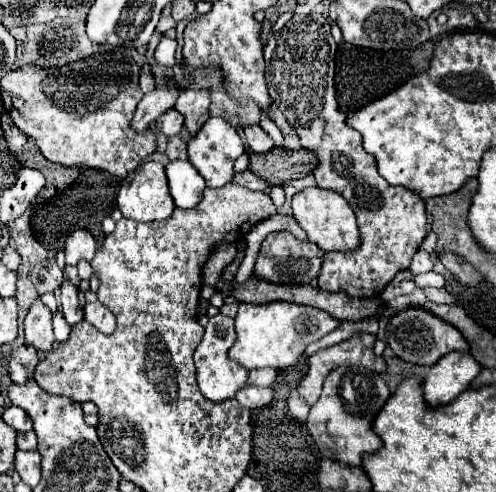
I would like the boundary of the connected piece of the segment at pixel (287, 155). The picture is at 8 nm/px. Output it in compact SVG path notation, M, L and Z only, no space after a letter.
M274 147L268 153L250 157L250 171L270 185L284 185L292 179L306 177L318 165L318 157L308 149L290 151L286 147Z

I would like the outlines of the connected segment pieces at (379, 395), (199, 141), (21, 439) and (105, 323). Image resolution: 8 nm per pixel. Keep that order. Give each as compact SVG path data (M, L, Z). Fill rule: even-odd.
M362 365L342 367L328 373L328 377L324 379L322 395L312 405L306 419L308 431L314 437L320 453L328 459L334 459L352 467L362 467L362 457L368 453L376 453L376 449L382 447L382 439L374 433L372 423L380 413L380 409L390 399L390 395L392 393L388 385L382 381L382 377L376 371L370 371ZM340 387L342 387L342 395L340 395Z
M210 117L202 131L188 141L188 159L206 179L208 187L220 187L234 179L234 161L244 153L244 143L240 141L236 129L222 117Z
M28 431L28 433L18 435L18 449L34 451L36 449L36 433L34 431Z
M100 301L86 303L84 305L84 315L86 315L86 321L90 321L102 333L112 333L116 329L116 317L114 317L114 313L108 311Z

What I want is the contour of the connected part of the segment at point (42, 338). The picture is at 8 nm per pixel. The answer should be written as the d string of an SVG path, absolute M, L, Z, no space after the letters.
M36 299L24 319L26 327L26 345L36 347L40 353L46 353L54 345L54 333L52 333L52 313L42 303L42 299Z

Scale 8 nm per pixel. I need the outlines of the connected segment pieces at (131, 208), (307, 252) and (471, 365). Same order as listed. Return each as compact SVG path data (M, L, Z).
M142 163L122 181L118 191L118 209L134 221L168 219L174 211L174 201L168 191L164 165Z
M288 231L268 235L260 249L262 251L258 253L258 261L256 261L256 267L254 267L254 275L260 277L260 279L272 281L272 283L282 283L282 281L288 281L288 279L298 281L298 283L312 283L312 279L316 279L318 273L320 273L324 251L320 251L320 247L312 245L310 241L300 243Z
M448 353L430 367L424 377L424 401L428 407L446 405L468 389L480 365L470 353Z

